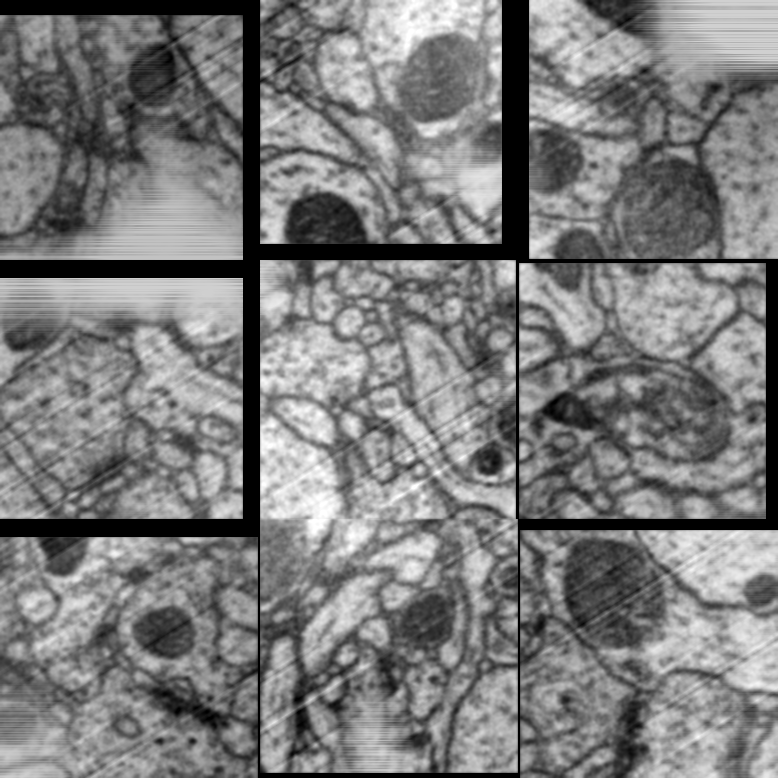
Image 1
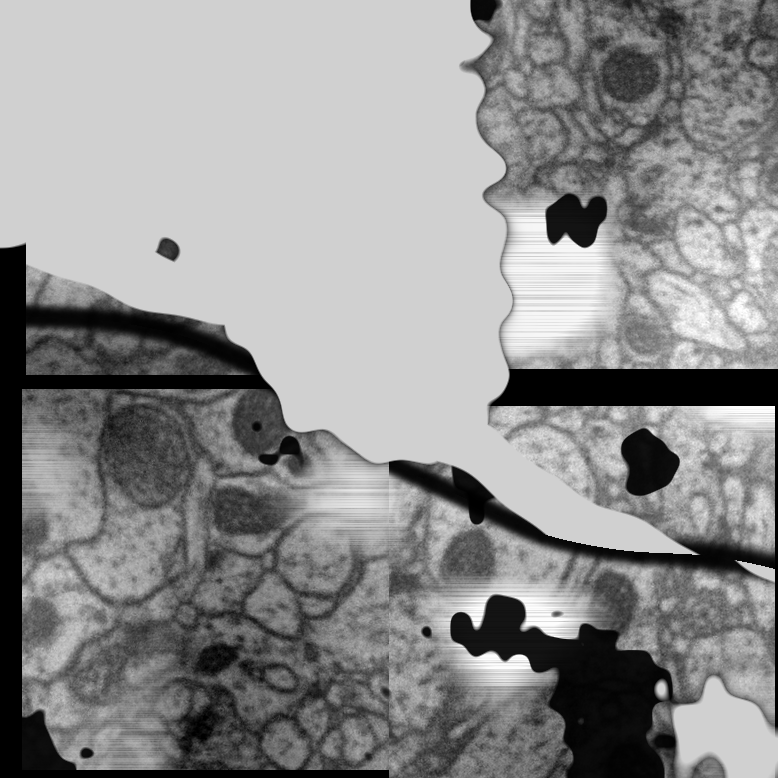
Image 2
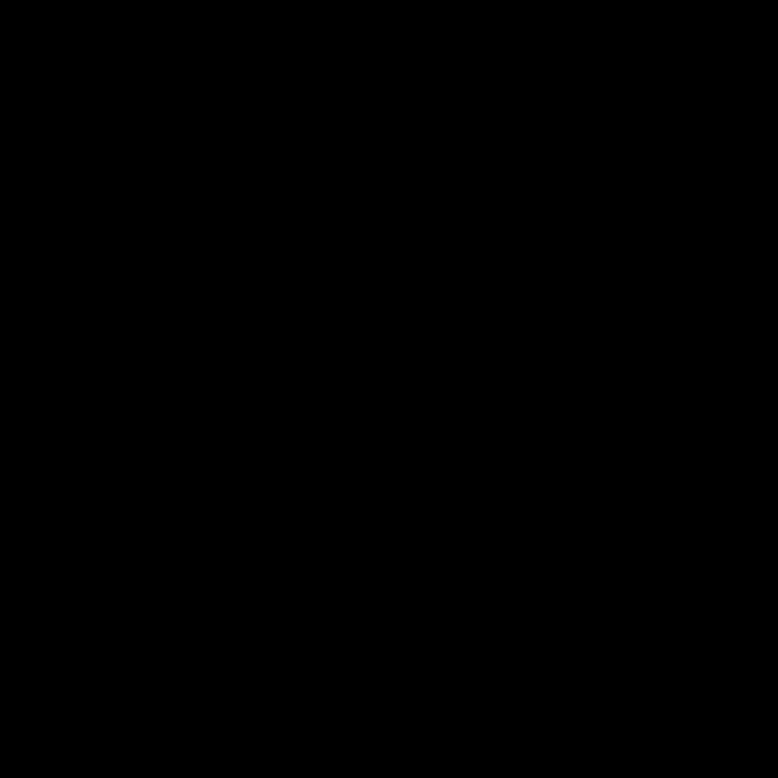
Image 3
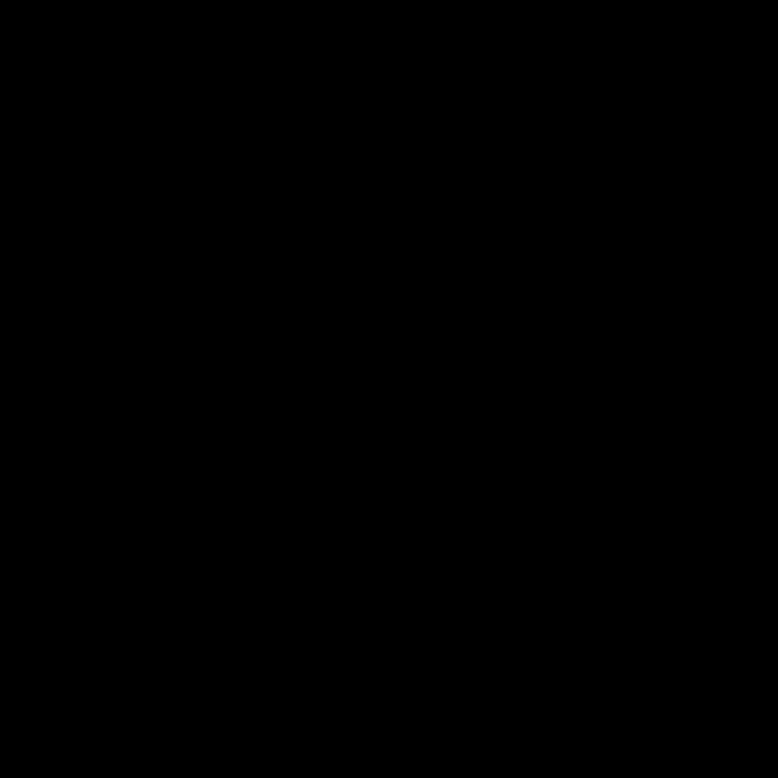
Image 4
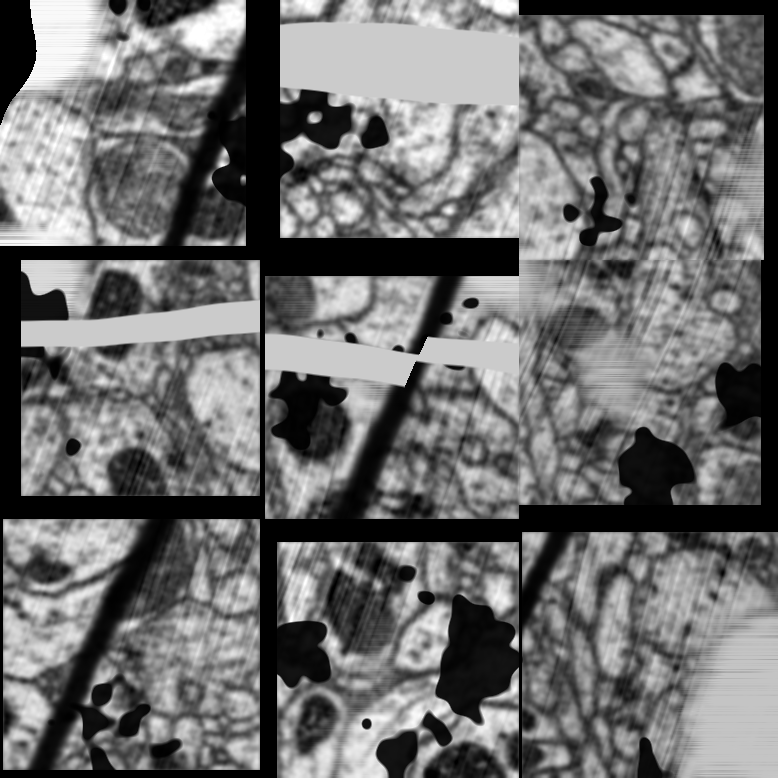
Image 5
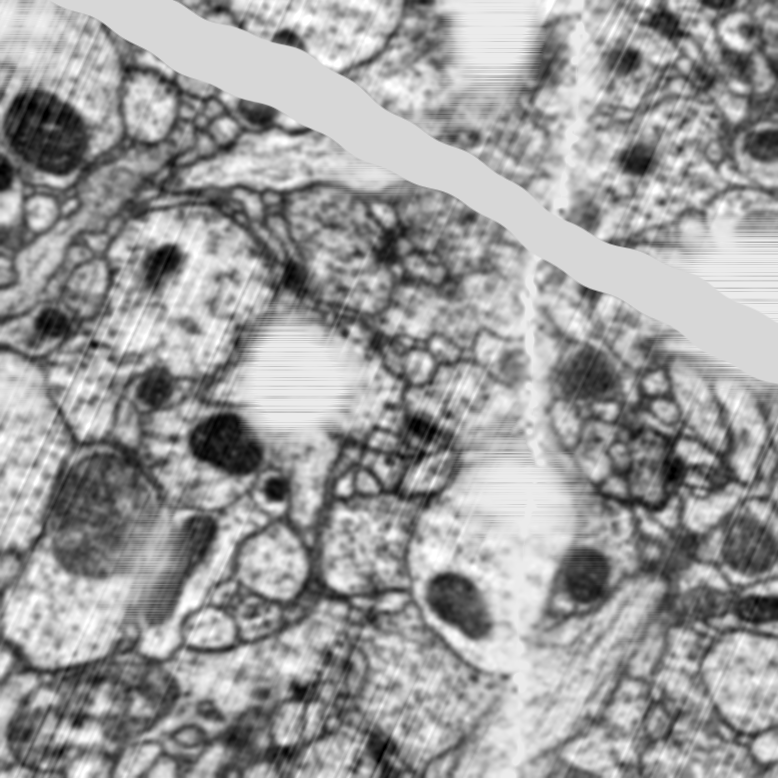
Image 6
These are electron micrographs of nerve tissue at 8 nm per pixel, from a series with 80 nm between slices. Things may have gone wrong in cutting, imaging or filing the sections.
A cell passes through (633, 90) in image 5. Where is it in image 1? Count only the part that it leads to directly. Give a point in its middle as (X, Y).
(334, 622)

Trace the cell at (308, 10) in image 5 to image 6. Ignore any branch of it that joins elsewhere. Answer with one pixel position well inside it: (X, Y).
(276, 563)

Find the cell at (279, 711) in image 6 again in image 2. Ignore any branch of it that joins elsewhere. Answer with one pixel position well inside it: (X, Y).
(315, 717)

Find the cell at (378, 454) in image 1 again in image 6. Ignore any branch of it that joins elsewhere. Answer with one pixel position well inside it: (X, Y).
(388, 469)

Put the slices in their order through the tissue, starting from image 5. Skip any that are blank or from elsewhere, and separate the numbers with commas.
5, 2, 1, 6

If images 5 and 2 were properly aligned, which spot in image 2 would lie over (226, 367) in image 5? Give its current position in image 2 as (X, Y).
(723, 647)

